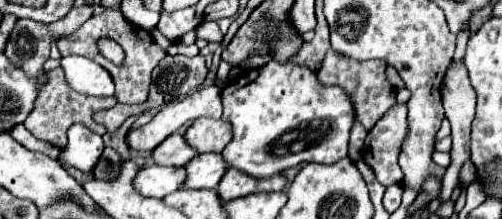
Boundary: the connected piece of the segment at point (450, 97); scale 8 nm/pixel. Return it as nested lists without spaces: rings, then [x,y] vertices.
[[[463,62],[459,64],[451,64],[451,68],[445,74],[443,80],[443,88],[441,88],[441,96],[443,96],[443,108],[445,108],[445,116],[451,122],[451,138],[453,138],[453,148],[451,148],[451,166],[445,170],[445,178],[443,178],[443,192],[441,192],[441,202],[451,198],[451,192],[455,186],[459,186],[459,170],[463,166],[465,160],[469,160],[469,132],[471,132],[471,122],[475,116],[475,90],[467,78],[467,70],[463,66]]]

